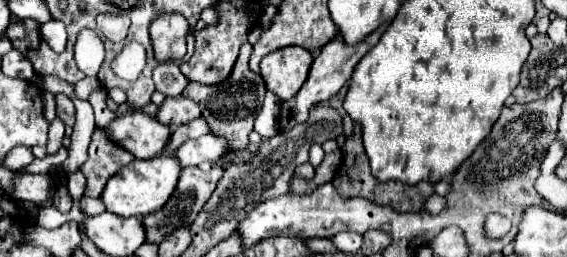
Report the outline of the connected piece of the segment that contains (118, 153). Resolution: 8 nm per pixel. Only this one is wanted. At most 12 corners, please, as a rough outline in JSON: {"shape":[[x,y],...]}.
{"shape":[[103,128],[91,136],[81,166],[85,196],[101,198],[107,180],[133,160]]}

